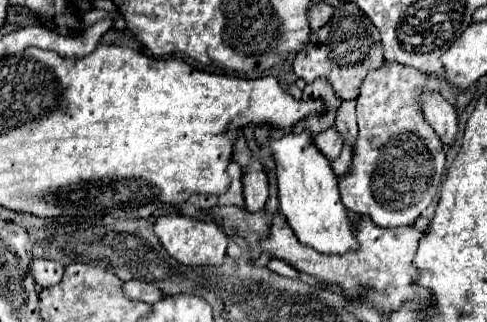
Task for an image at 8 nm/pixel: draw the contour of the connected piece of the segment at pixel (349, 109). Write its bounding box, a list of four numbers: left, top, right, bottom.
[335,100,357,146]

